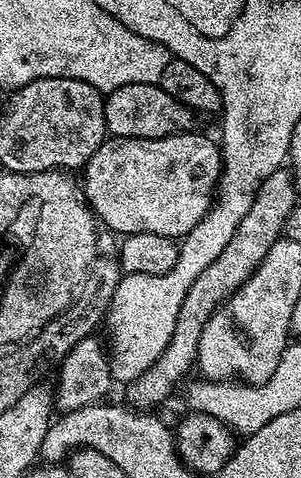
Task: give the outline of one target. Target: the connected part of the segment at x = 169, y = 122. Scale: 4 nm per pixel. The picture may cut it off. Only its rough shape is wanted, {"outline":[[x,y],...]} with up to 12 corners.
{"outline":[[158,84],[106,93],[105,126],[120,140],[192,131],[196,113]]}

